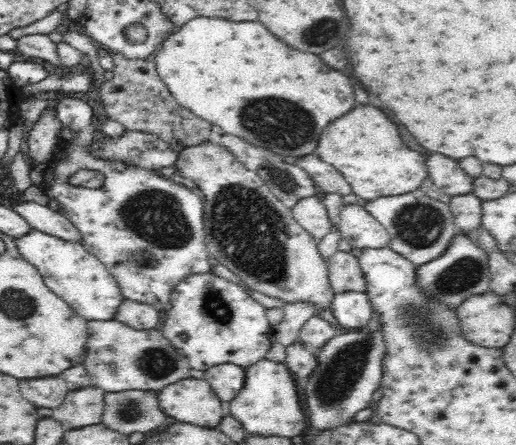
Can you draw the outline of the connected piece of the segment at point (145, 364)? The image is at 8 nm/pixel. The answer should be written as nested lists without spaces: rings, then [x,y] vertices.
[[[118,319],[108,322],[88,322],[88,352],[84,366],[92,382],[106,390],[162,390],[164,386],[190,378],[190,363],[184,353],[176,349],[160,329],[136,330]]]

